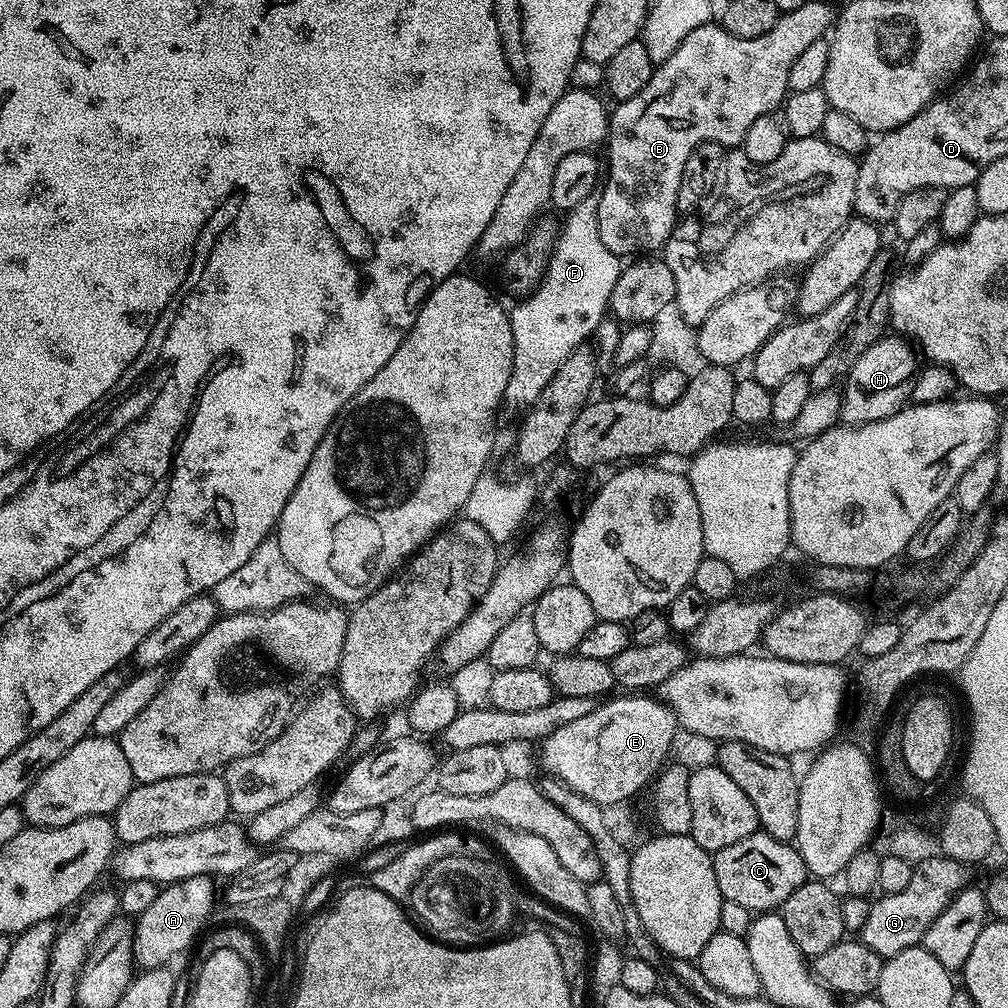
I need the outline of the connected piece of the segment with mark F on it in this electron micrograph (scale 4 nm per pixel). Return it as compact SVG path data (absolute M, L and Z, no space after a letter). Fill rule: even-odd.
M599 191L590 198L567 209L564 229L558 232L548 257L544 276L535 292L521 299L516 309L511 309L514 358L510 370L510 382L506 382L503 407L532 407L538 394L546 390L550 378L570 358L575 348L581 347L588 335L595 333L604 324L612 303L612 291L622 271L621 257L615 256L602 243L598 234Z

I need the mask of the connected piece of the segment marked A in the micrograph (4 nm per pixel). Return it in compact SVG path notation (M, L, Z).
M195 876L186 878L181 884L161 887L158 898L154 898L154 906L143 912L134 924L132 954L141 969L165 967L172 962L168 960L197 943L200 927L213 915L216 896L218 900L218 892L212 889L212 884L211 876Z

